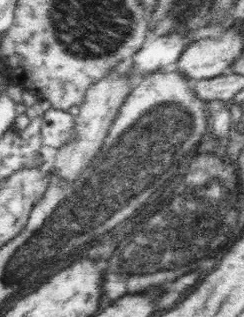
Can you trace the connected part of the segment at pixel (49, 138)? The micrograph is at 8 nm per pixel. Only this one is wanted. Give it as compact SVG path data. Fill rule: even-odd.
M49 109L43 113L41 137L44 145L60 150L75 137L75 116L68 111Z

